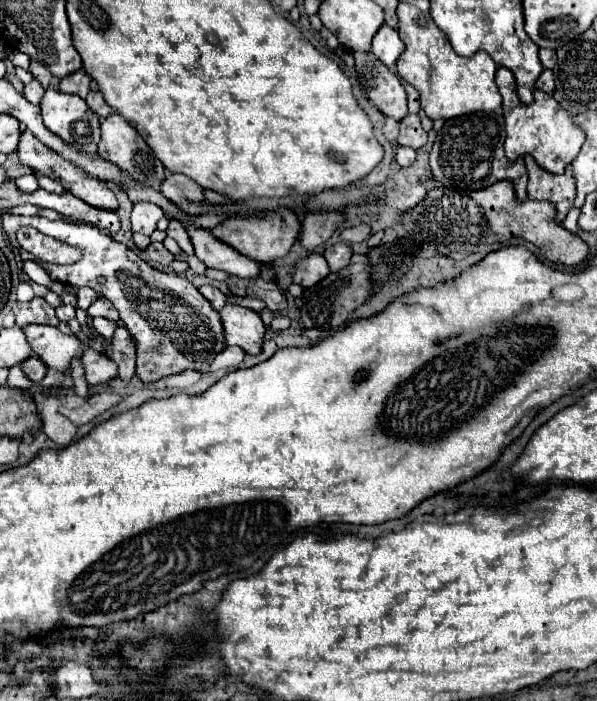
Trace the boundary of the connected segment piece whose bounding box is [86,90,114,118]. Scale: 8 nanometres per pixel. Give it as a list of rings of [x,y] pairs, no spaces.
[[[90,90],[88,96],[86,96],[86,104],[88,104],[100,118],[110,116],[110,114],[114,112],[114,110],[106,104],[106,100],[104,100],[104,96],[102,96],[100,90]]]

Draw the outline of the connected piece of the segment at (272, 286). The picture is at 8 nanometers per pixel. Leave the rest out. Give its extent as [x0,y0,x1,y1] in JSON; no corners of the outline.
[228,264,286,312]

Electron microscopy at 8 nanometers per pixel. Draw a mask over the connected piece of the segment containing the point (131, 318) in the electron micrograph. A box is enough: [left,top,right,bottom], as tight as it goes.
[2,212,226,382]

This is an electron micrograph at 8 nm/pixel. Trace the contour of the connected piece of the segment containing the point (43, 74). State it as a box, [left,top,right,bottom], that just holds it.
[30,62,52,88]

